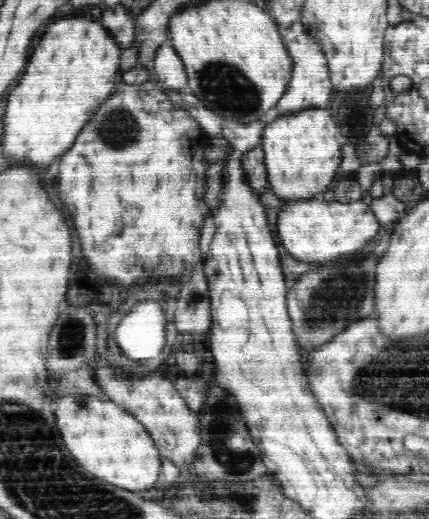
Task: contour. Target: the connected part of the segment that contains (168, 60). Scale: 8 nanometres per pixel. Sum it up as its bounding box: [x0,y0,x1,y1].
[153,39,188,91]

